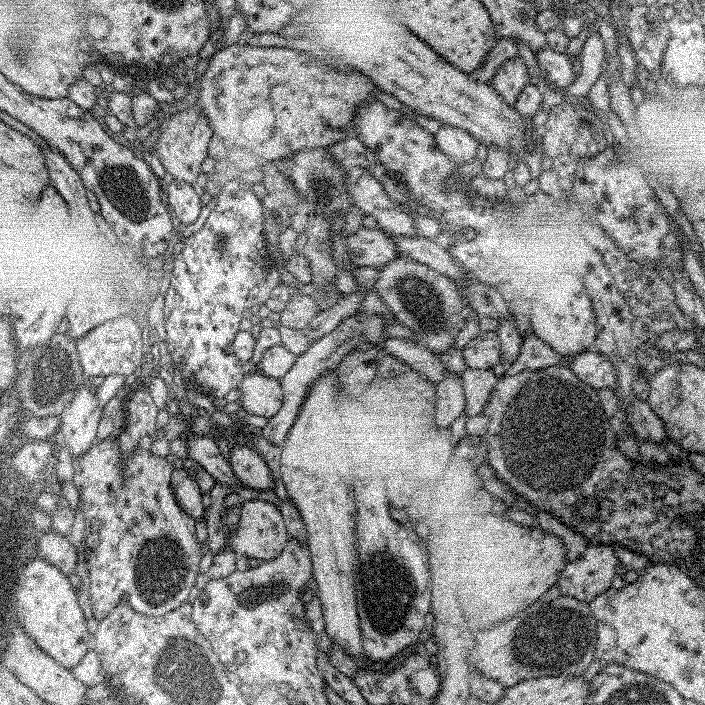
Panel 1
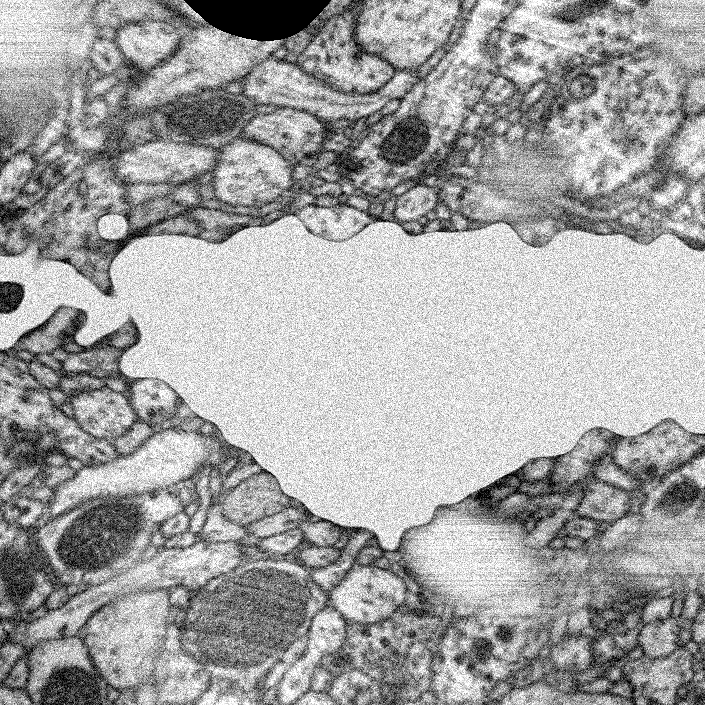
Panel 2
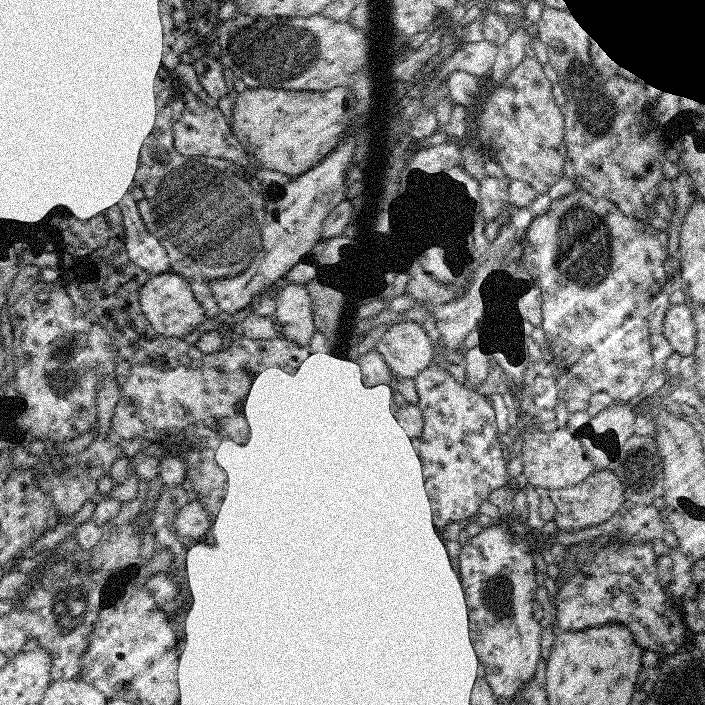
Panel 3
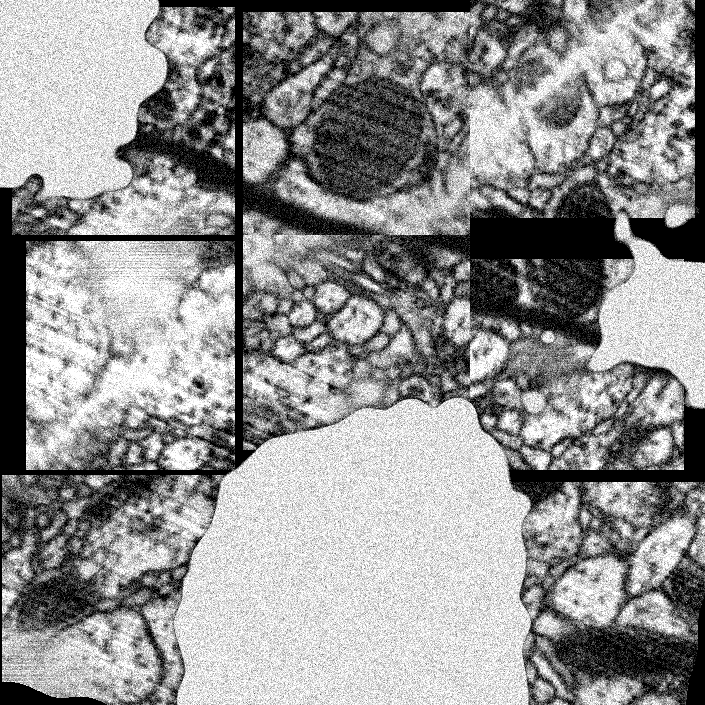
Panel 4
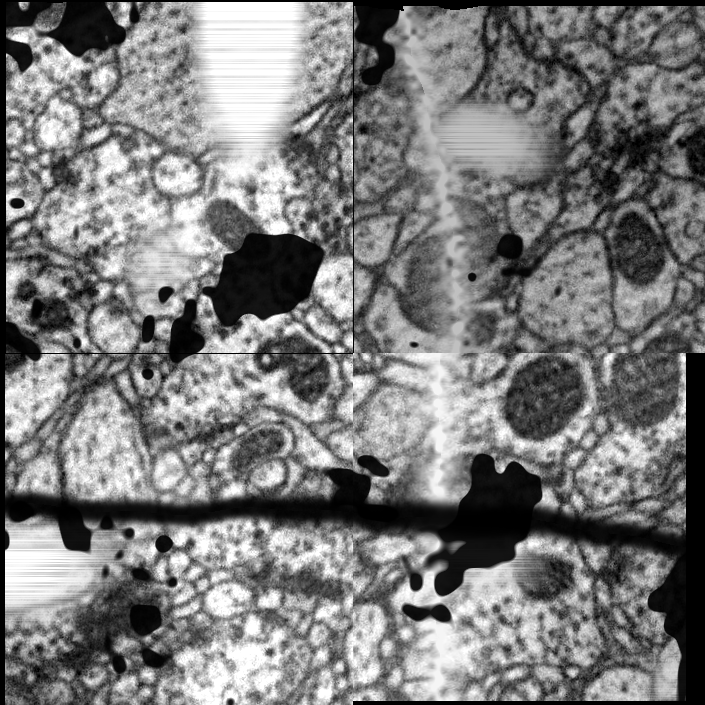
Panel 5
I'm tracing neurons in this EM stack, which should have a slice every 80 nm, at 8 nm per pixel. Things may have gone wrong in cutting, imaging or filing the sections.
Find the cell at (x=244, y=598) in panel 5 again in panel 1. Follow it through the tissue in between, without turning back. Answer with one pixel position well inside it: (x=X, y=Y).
(x=184, y=201)

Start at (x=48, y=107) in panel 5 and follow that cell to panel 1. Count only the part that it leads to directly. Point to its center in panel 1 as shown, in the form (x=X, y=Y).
(x=688, y=59)

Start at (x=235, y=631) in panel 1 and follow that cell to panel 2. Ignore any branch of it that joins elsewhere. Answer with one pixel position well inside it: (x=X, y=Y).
(x=9, y=412)

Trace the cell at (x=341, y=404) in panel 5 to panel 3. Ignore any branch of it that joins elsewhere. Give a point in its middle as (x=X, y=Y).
(x=293, y=313)

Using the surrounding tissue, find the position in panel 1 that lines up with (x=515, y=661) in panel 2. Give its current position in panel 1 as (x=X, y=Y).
(x=649, y=189)

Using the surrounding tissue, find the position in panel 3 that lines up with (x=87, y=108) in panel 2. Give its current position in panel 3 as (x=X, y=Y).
(x=694, y=400)

